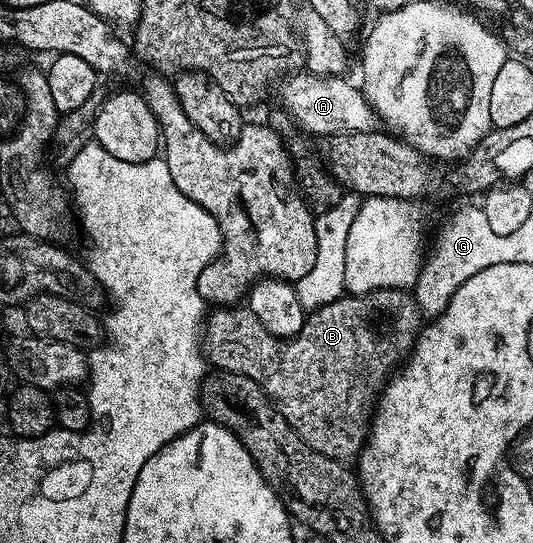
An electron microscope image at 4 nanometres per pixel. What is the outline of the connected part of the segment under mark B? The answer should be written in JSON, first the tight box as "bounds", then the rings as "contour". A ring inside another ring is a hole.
{"bounds":[201,290,425,464],"contour":[[[374,290],[368,294],[356,294],[354,296],[342,296],[332,303],[325,304],[319,310],[312,310],[306,315],[301,332],[297,336],[289,339],[274,338],[253,316],[253,312],[246,308],[215,308],[206,315],[205,321],[201,327],[201,353],[208,363],[215,365],[214,369],[228,374],[240,374],[249,376],[261,389],[267,393],[267,397],[275,403],[275,406],[285,416],[285,420],[290,426],[299,433],[301,440],[313,448],[313,452],[321,452],[321,456],[329,456],[333,460],[344,464],[350,463],[349,460],[358,459],[360,450],[363,449],[369,433],[369,416],[374,415],[375,407],[379,401],[379,396],[386,386],[388,378],[400,369],[402,363],[406,362],[411,349],[415,347],[415,342],[419,339],[419,331],[425,325],[423,314],[418,310],[418,304],[415,302],[414,293],[406,290]]]}

